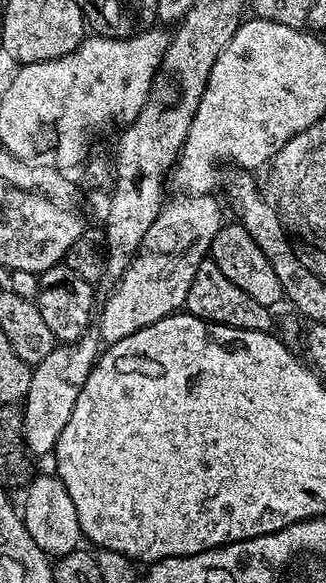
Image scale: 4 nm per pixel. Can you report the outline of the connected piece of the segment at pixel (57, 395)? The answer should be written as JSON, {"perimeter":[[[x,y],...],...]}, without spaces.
{"perimeter":[[[88,334],[74,344],[59,344],[40,364],[34,365],[27,398],[21,404],[23,442],[32,457],[50,457],[54,453],[57,438],[61,438],[61,430],[65,430],[73,406],[77,406],[77,398],[81,398],[81,390],[100,355],[100,337]]]}

